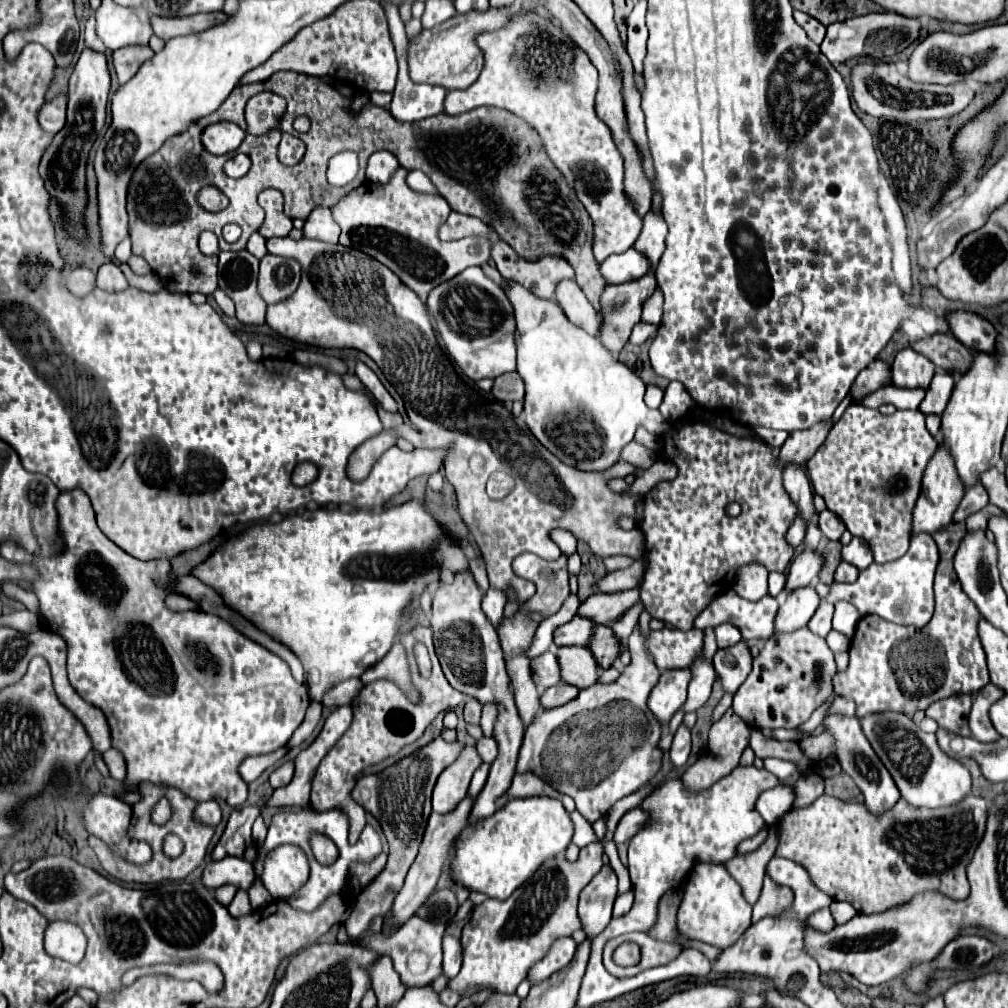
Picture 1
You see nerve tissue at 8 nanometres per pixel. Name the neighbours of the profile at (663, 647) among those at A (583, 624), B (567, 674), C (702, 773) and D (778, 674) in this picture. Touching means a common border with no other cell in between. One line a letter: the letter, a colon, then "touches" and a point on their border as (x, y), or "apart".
A: apart
B: apart
C: apart
D: apart

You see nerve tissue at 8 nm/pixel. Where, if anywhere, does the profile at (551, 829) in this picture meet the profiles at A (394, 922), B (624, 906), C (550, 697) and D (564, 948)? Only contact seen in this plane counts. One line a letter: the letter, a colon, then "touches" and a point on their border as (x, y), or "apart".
A: touches (455, 841)
B: apart
C: apart
D: apart

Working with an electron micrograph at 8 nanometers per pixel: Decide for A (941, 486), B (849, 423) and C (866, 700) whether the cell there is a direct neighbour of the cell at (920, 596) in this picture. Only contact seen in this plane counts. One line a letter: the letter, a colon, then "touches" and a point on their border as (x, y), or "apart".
A: touches (921, 533)
B: touches (899, 557)
C: touches (933, 597)

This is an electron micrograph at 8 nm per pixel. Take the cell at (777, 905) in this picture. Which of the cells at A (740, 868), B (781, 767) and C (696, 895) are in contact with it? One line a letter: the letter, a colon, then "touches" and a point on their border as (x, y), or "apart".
A: touches (760, 892)
B: apart
C: touches (751, 913)

